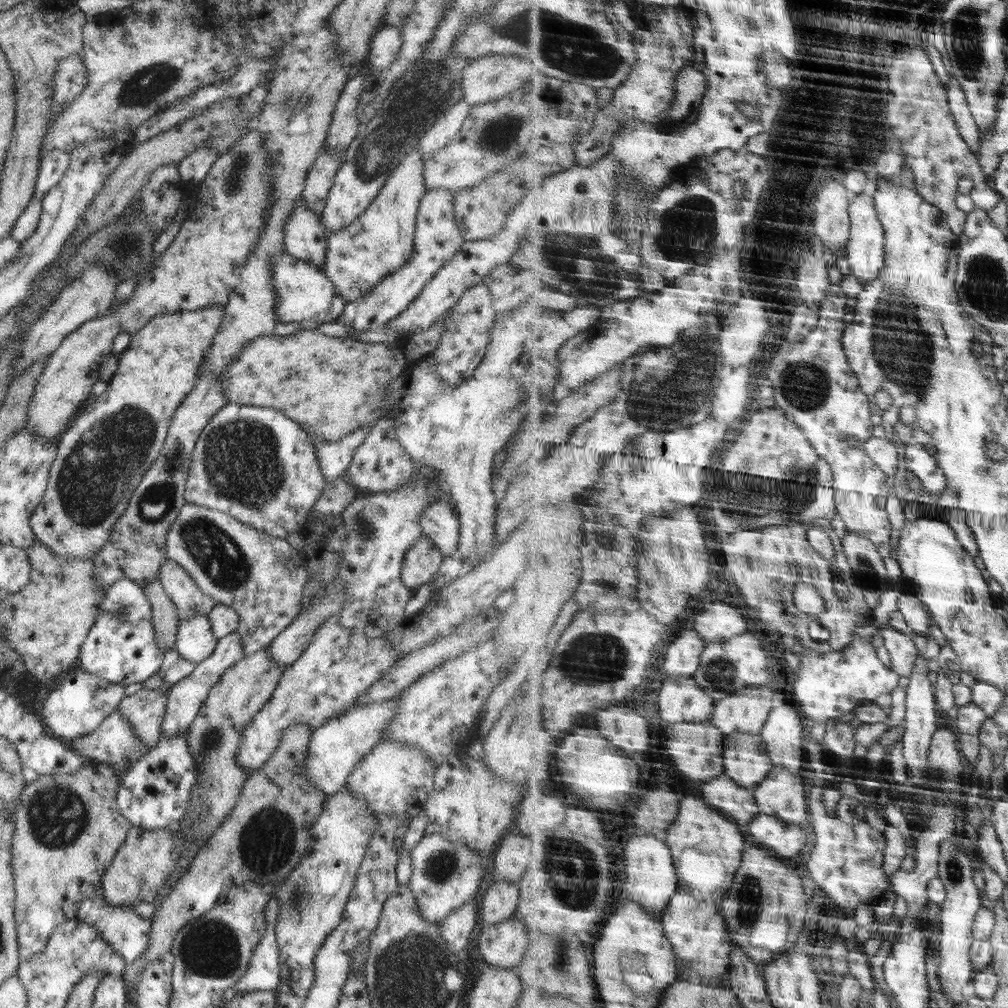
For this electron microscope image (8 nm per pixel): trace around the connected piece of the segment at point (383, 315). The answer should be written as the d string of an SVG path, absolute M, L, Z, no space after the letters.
M443 188L427 189L417 208L412 256L409 256L403 267L382 279L366 297L345 304L340 321L348 328L360 331L372 326L386 326L389 320L396 318L424 290L436 271L458 252L464 240L455 223L453 195Z

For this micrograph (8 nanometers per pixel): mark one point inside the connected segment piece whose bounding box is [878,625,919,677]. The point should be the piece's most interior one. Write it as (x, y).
(904, 654)

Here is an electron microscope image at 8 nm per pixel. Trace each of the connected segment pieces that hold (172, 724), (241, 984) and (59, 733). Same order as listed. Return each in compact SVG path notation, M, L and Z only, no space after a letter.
M232 632L217 641L214 652L206 660L201 660L195 665L195 669L186 678L179 680L168 690L168 700L165 708L165 715L161 724L161 734L173 736L173 734L183 734L192 724L195 716L200 712L204 700L210 689L220 680L220 677L233 664L236 664L244 657L243 644L240 634Z
M272 896L264 906L264 920L266 921L264 936L252 951L248 969L236 982L231 991L232 994L258 991L276 993L277 987L280 986L280 951L274 930L278 913L279 902Z
M78 668L65 672L56 680L56 688L46 696L39 720L52 737L73 739L90 734L108 715L117 710L124 698L124 689L123 684L108 681Z

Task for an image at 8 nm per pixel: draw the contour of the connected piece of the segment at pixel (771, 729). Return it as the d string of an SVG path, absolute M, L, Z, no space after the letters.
M794 706L775 708L762 732L776 767L798 773L804 766L804 726Z

